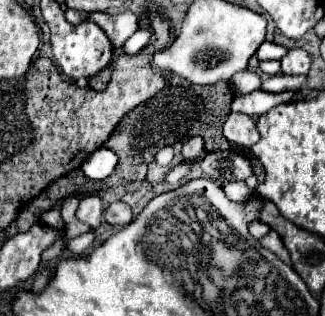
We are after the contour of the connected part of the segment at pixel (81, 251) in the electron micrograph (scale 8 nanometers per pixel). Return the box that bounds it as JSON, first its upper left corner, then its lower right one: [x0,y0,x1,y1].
[67,232,95,256]

